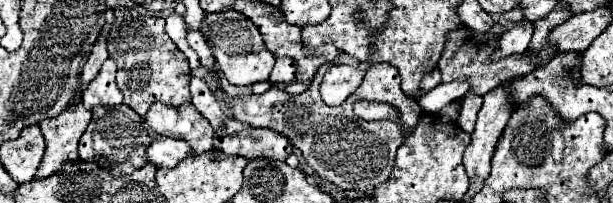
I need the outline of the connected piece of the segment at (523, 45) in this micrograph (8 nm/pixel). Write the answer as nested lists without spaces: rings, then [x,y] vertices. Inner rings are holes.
[[[521,21],[521,25],[515,25],[511,31],[505,31],[499,39],[497,49],[491,55],[491,61],[499,61],[501,57],[509,57],[515,53],[525,53],[531,35],[533,35],[533,23],[529,21]]]

